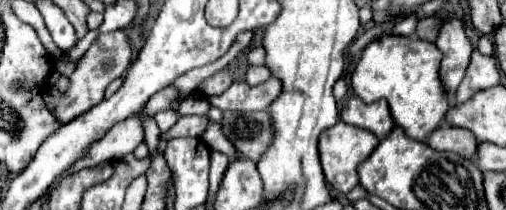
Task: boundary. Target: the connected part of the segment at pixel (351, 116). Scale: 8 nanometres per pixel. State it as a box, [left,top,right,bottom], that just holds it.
[340,96,394,140]

